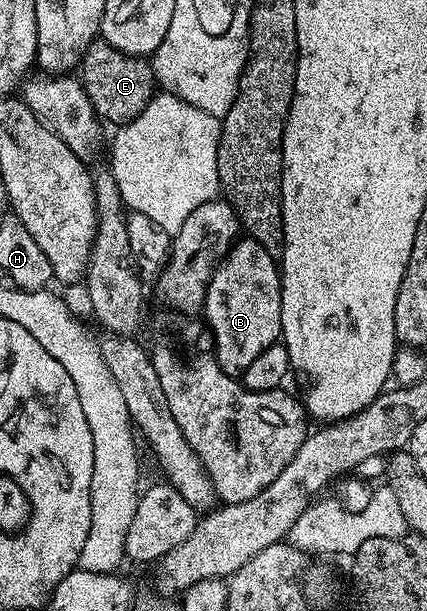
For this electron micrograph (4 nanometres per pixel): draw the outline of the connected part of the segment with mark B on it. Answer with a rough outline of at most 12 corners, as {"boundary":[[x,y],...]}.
{"boundary":[[239,237],[206,286],[228,376],[282,332],[275,255]]}

